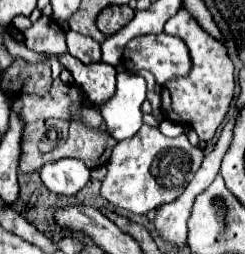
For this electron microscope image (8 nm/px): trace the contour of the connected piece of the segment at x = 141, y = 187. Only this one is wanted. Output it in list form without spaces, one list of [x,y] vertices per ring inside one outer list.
[[[143,125],[131,139],[117,141],[107,163],[107,175],[101,181],[101,197],[115,207],[145,215],[157,205],[175,201],[187,187],[189,177],[203,161],[203,151],[193,147],[187,135],[165,137],[161,131]]]

